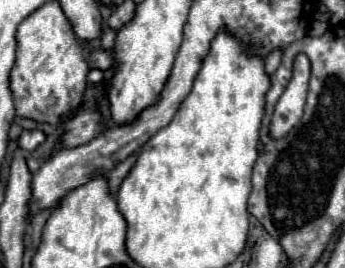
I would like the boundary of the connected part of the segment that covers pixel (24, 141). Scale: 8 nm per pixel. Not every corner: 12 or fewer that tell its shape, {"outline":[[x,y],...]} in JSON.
{"outline":[[24,130],[18,138],[22,150],[32,152],[44,144],[42,130]]}

